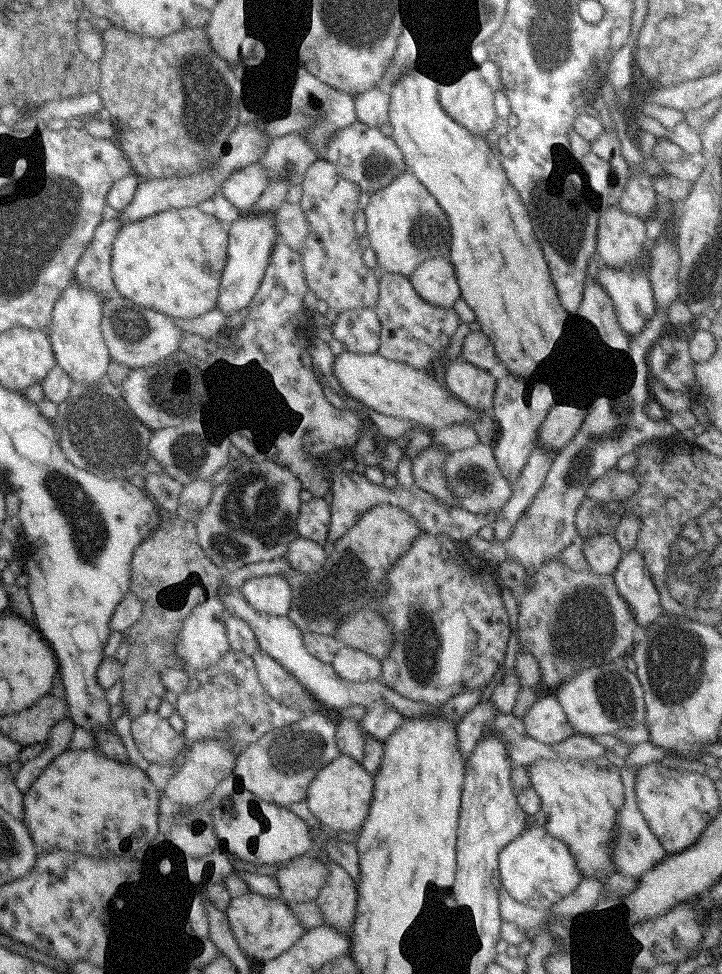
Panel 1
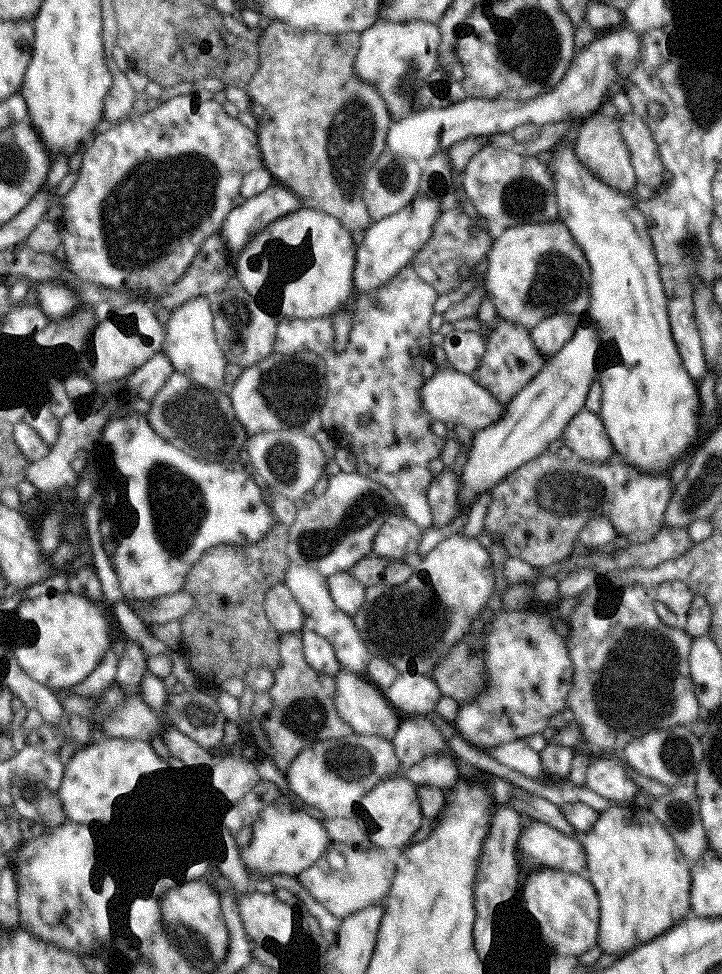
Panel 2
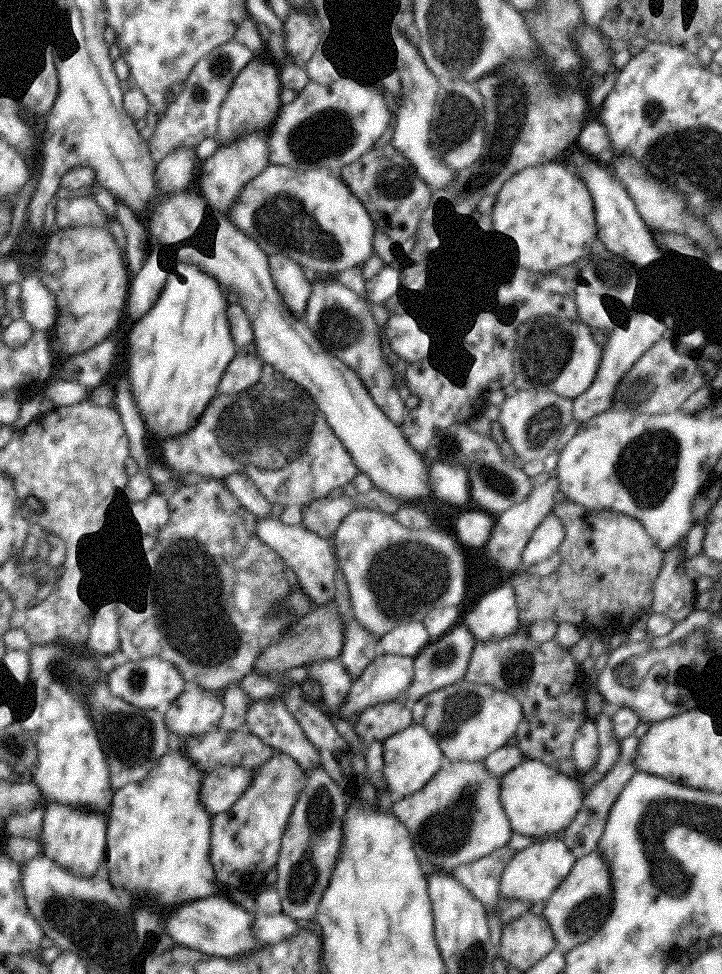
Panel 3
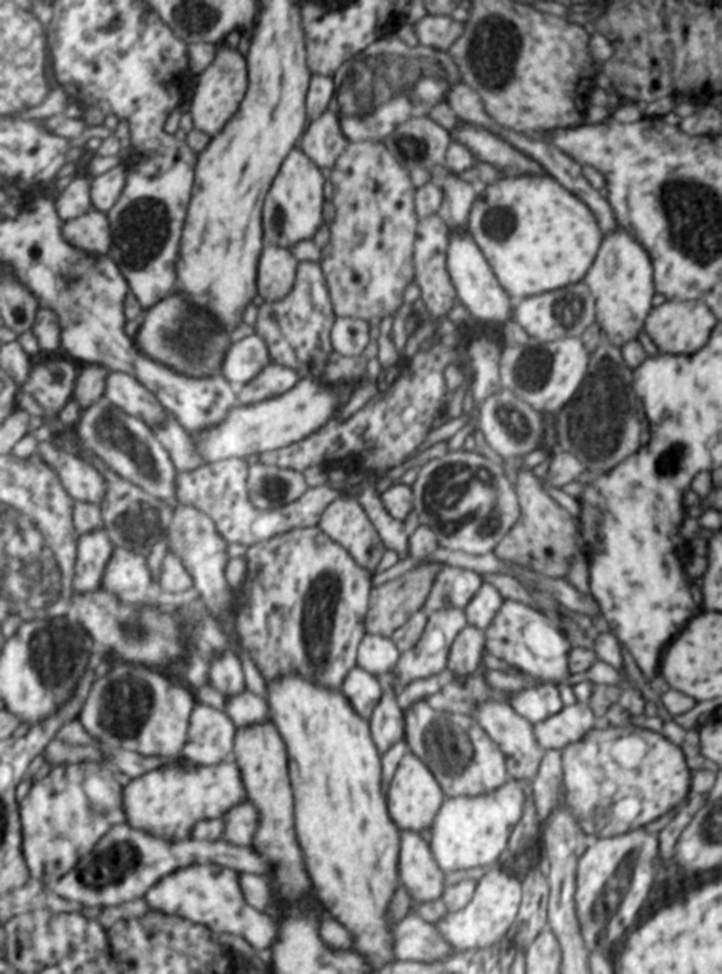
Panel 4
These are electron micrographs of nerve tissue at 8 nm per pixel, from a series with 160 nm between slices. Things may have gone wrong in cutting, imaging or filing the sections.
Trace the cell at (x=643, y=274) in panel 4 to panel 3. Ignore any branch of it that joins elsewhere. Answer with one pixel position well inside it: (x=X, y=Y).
(x=627, y=344)

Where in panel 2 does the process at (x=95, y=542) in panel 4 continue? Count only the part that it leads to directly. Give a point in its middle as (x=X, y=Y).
(x=708, y=667)

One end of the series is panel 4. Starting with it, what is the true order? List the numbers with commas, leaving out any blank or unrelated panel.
4, 1, 2, 3

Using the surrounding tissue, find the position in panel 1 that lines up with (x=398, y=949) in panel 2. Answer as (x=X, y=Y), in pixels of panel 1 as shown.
(x=376, y=929)

